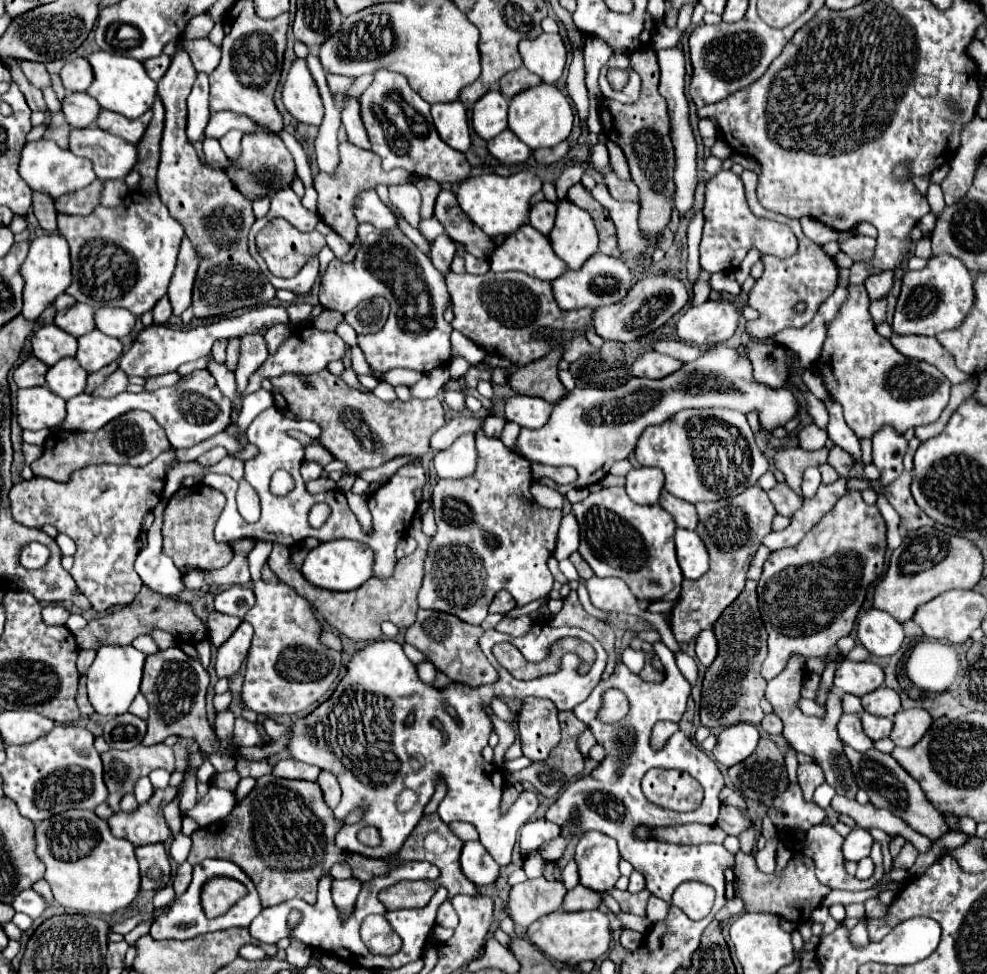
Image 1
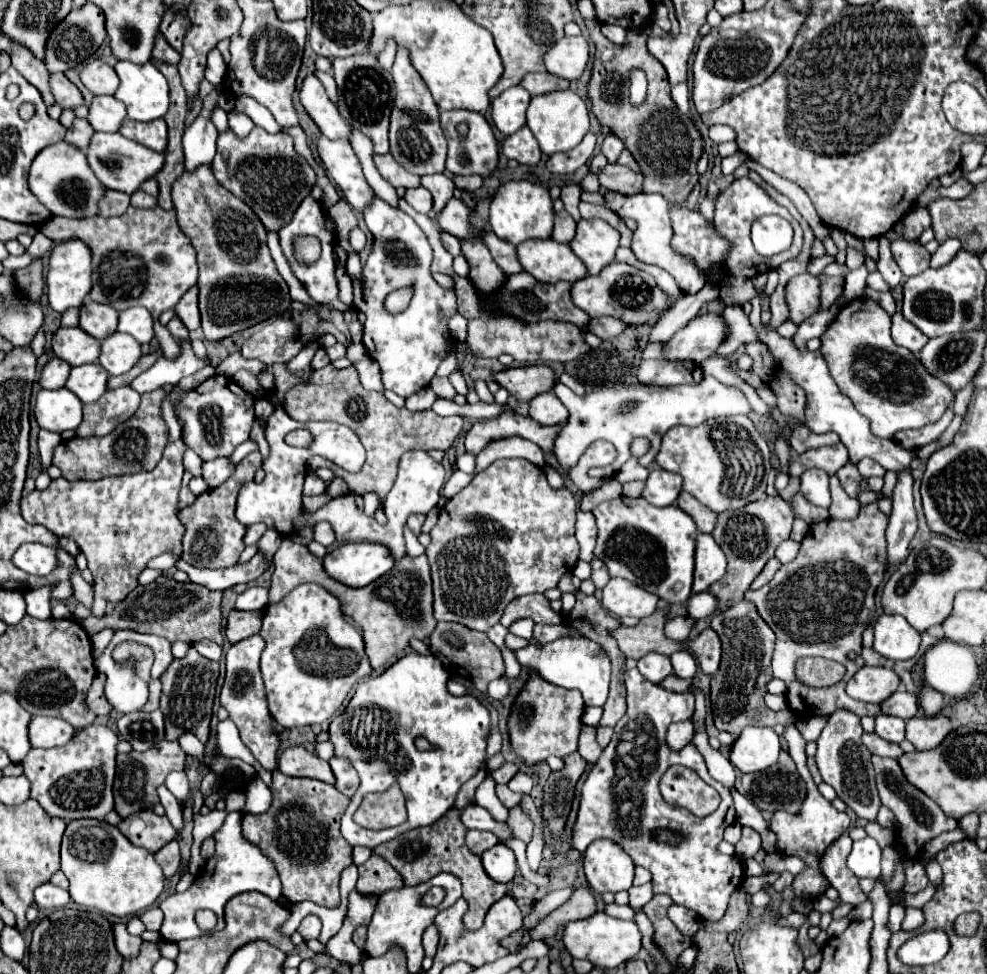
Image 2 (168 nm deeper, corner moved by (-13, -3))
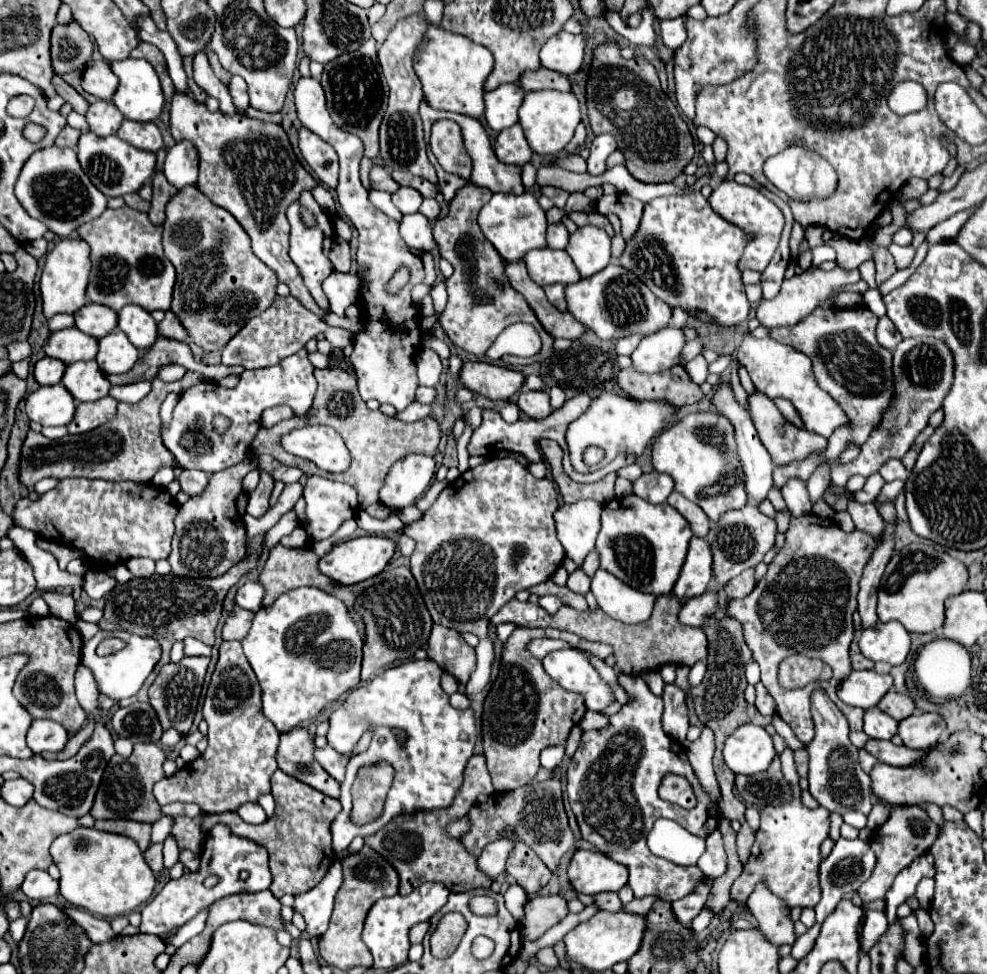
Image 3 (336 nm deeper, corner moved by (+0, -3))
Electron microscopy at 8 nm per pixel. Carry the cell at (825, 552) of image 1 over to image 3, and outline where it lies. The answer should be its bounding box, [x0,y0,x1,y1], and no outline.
[727,514,875,744]

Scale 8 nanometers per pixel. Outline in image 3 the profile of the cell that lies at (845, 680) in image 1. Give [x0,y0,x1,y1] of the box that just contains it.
[837,670,893,710]

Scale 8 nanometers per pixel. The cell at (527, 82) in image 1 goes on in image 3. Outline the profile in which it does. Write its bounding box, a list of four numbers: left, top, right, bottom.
[519,68,571,92]

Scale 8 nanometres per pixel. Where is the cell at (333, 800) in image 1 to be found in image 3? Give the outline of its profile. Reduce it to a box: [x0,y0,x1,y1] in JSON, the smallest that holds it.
[315,746,347,782]

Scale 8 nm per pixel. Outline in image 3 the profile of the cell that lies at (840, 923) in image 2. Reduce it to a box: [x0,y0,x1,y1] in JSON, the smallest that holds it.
[815,838,875,924]

